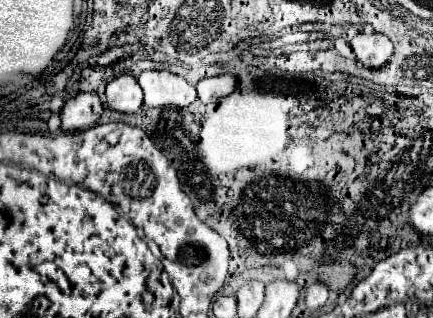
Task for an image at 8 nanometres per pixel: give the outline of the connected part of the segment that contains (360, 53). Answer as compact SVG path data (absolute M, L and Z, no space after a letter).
M359 33L357 37L351 39L351 47L353 47L355 55L357 55L357 61L361 61L363 67L369 67L369 69L381 67L381 65L393 55L393 43L391 43L391 39L389 39L387 35L383 35L383 33Z

